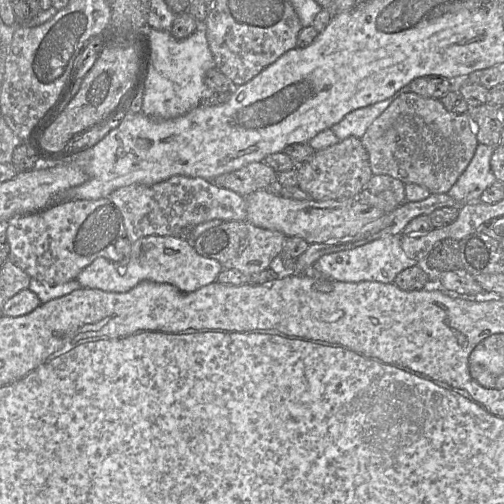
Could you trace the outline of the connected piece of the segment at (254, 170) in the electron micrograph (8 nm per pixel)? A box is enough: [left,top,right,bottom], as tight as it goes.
[212,162,278,197]

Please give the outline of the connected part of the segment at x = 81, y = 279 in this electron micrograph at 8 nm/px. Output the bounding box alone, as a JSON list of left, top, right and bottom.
[76,235,222,293]

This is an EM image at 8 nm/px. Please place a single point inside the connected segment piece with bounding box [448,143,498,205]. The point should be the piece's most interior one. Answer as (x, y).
(478, 176)

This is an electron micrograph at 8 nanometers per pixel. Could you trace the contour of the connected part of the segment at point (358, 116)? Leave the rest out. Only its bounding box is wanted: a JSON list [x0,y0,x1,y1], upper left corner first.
[330,98,394,139]

